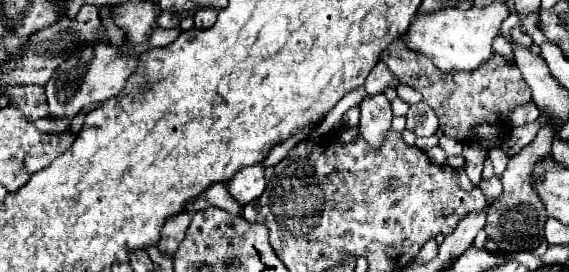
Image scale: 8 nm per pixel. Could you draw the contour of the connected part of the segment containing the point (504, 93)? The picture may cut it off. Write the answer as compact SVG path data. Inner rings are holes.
M397 40L381 54L381 58L387 62L389 70L399 78L401 84L409 84L423 94L423 100L427 100L429 108L437 114L443 134L461 142L465 142L479 124L509 126L511 112L531 100L531 90L527 88L519 68L515 64L507 64L507 60L499 54L491 56L487 64L481 64L471 72L441 72L431 60L427 60L427 56L419 52L415 54L401 40Z

